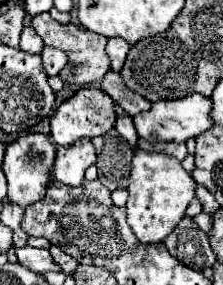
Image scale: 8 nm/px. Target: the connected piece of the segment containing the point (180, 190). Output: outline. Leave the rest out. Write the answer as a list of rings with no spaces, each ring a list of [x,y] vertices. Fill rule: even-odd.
[[[136,150],[128,178],[128,224],[142,244],[162,242],[186,214],[186,206],[196,194],[196,182],[182,164],[164,152]]]

